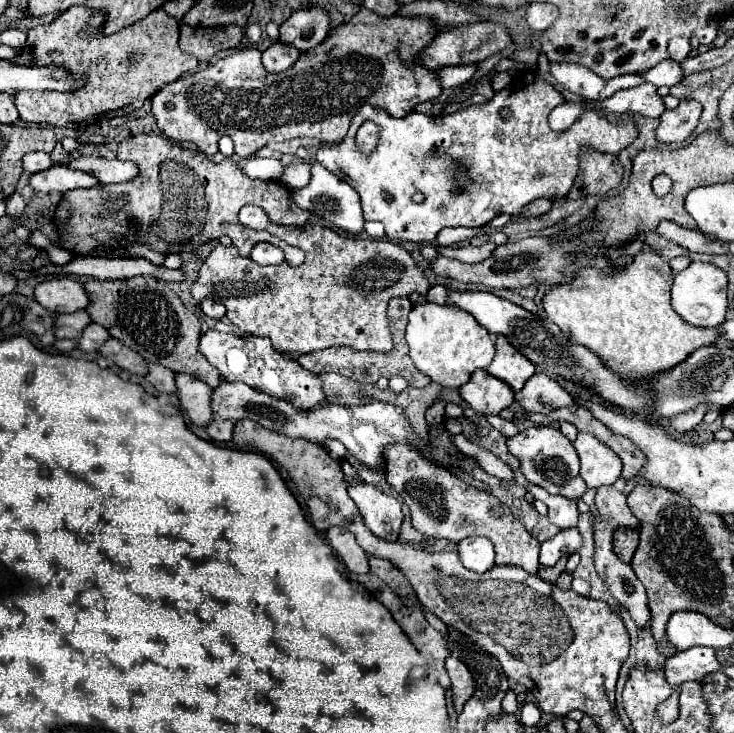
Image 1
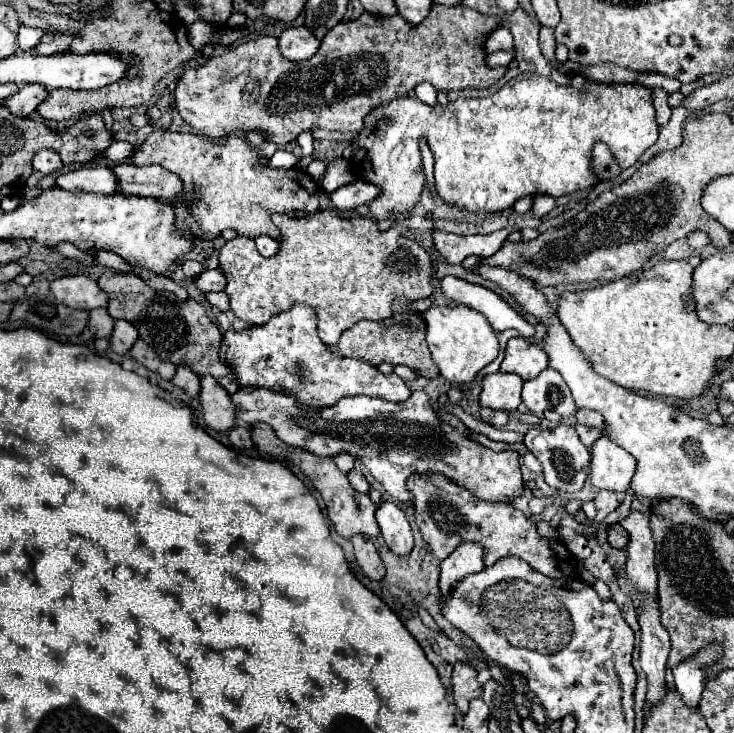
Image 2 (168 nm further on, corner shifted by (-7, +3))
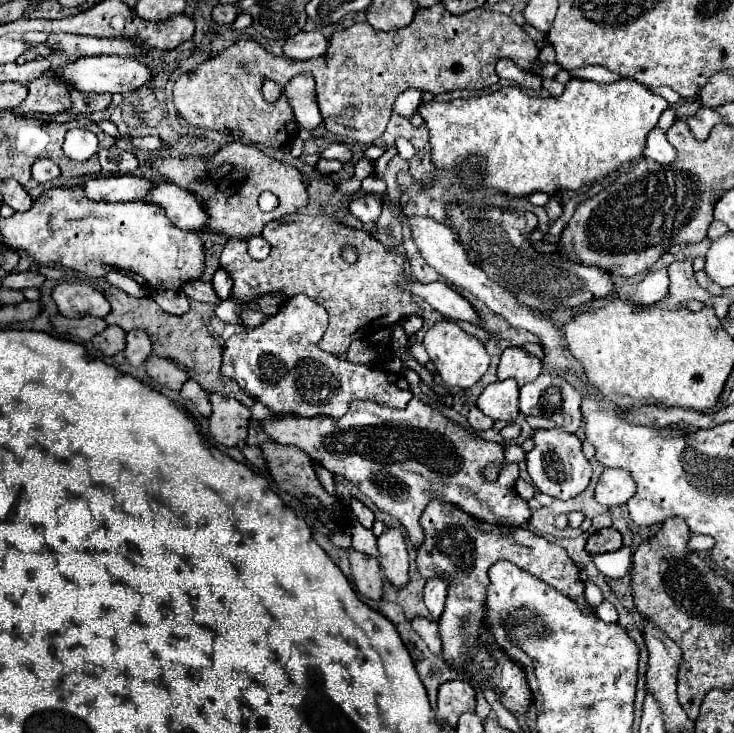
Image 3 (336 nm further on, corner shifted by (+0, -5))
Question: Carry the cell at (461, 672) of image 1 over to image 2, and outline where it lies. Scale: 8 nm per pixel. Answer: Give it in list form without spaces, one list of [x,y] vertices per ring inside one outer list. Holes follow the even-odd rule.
[[[458,662],[458,666],[454,666],[452,690],[454,690],[454,702],[462,714],[468,712],[470,700],[482,696],[482,686],[478,684],[476,676],[478,676],[476,668],[466,662]]]

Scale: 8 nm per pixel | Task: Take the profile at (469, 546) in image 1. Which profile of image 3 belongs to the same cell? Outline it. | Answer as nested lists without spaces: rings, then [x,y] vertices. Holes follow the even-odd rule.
[[[439,578],[427,580],[427,584],[425,584],[425,606],[429,608],[429,612],[431,612],[435,622],[443,614],[445,596],[447,596],[447,580],[445,578],[441,578],[441,580]]]

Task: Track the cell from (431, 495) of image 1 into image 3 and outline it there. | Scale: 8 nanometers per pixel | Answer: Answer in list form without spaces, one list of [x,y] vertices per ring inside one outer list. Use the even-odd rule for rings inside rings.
[[[431,500],[421,516],[421,526],[425,530],[425,542],[423,546],[417,550],[417,568],[421,572],[421,576],[425,580],[429,578],[447,578],[447,602],[445,602],[445,612],[439,620],[439,636],[441,636],[441,642],[443,642],[443,652],[441,656],[447,660],[447,664],[451,664],[451,668],[455,670],[461,670],[461,672],[469,672],[469,674],[475,674],[479,676],[479,680],[483,680],[483,684],[493,690],[499,698],[499,702],[513,714],[525,714],[529,712],[529,706],[531,706],[531,688],[527,684],[527,676],[523,672],[523,668],[511,660],[503,648],[499,648],[499,644],[495,642],[493,634],[489,632],[489,628],[485,626],[485,600],[487,600],[487,584],[489,584],[489,568],[499,562],[499,560],[509,560],[513,562],[515,566],[519,566],[521,570],[527,570],[531,572],[533,576],[541,578],[543,582],[551,584],[553,588],[557,588],[561,594],[565,594],[567,598],[571,598],[579,610],[587,612],[587,614],[595,614],[595,608],[587,602],[585,598],[585,584],[581,582],[581,574],[579,574],[579,568],[577,564],[567,556],[567,552],[549,542],[547,538],[535,534],[535,532],[529,532],[529,530],[523,530],[523,528],[517,528],[517,542],[515,538],[511,536],[511,532],[503,532],[501,526],[489,526],[489,524],[483,524],[479,520],[475,520],[473,516],[465,514],[463,510],[459,510],[457,506],[451,506],[451,504],[445,504],[441,500]]]

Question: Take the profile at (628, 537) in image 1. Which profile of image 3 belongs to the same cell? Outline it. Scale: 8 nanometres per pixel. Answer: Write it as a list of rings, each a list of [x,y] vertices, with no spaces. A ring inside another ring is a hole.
[[[603,528],[603,530],[589,536],[589,540],[585,544],[585,550],[589,554],[605,554],[605,552],[615,552],[621,546],[623,546],[621,544],[621,534],[615,528]]]

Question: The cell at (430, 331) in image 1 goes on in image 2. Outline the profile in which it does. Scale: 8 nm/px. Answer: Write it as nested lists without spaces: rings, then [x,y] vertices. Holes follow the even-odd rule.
[[[432,306],[424,312],[424,322],[426,344],[430,348],[432,360],[438,366],[440,376],[452,384],[460,386],[474,380],[474,376],[500,354],[496,332],[492,330],[486,316],[482,316],[482,312],[474,312],[466,306]]]

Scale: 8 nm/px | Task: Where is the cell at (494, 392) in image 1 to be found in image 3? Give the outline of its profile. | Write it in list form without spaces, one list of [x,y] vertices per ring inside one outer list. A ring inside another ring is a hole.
[[[503,380],[489,384],[483,394],[477,400],[479,410],[493,418],[503,422],[515,422],[519,416],[519,386],[515,380]]]

